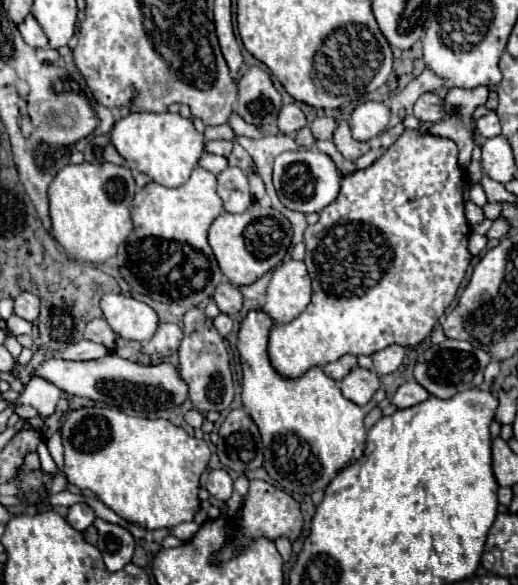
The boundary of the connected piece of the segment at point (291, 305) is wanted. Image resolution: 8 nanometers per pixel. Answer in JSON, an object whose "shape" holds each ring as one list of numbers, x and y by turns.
{"shape":[[290,260,274,268,262,310,274,320,274,324,286,324,310,304,310,294,312,288,306,264]]}

